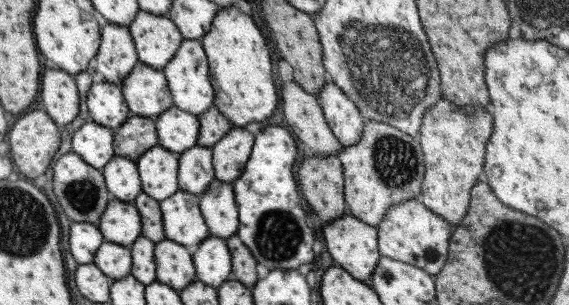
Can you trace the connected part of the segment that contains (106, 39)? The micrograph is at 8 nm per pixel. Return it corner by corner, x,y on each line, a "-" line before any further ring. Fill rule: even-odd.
108,22
102,26
99,47
91,64
97,78
118,85
137,63
134,42
127,26

